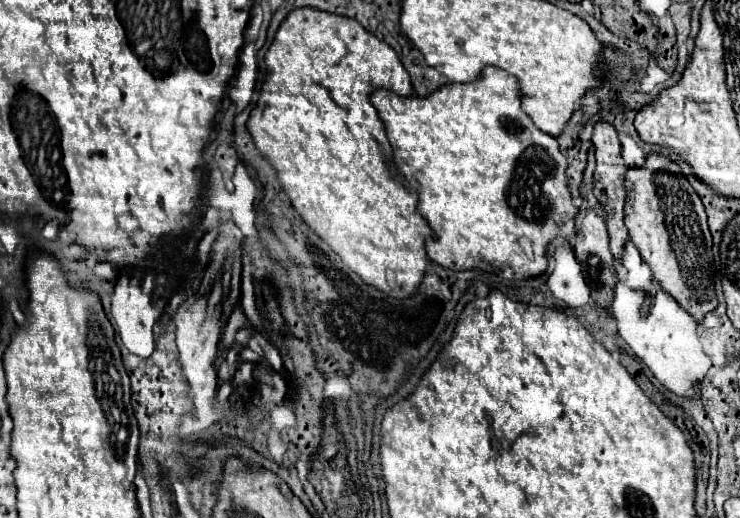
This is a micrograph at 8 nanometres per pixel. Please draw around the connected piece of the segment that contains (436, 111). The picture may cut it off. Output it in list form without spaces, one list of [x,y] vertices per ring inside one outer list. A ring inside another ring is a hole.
[[[485,67],[481,71],[479,81],[469,81],[469,83],[445,83],[443,87],[439,87],[437,91],[429,93],[427,97],[417,97],[417,95],[409,95],[409,97],[401,97],[393,91],[387,89],[377,89],[371,95],[371,103],[379,113],[379,119],[385,125],[387,131],[387,139],[393,147],[393,163],[395,169],[399,173],[399,177],[403,177],[405,181],[409,181],[409,185],[413,189],[417,189],[419,193],[419,215],[427,221],[427,225],[431,227],[433,235],[427,237],[425,247],[427,247],[427,255],[431,261],[453,269],[453,271],[461,271],[461,269],[483,269],[483,271],[491,271],[497,273],[501,278],[507,280],[525,280],[527,277],[535,277],[545,273],[547,269],[547,259],[545,259],[545,251],[547,251],[547,243],[561,235],[565,239],[571,239],[575,233],[575,215],[577,215],[577,207],[571,203],[571,193],[565,181],[565,169],[567,169],[567,159],[559,153],[559,145],[557,141],[543,133],[541,129],[535,127],[535,123],[521,111],[519,107],[519,83],[517,79],[503,71],[503,69],[495,69],[495,67]]]

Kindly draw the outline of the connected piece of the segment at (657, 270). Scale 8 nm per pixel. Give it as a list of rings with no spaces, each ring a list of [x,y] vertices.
[[[649,153],[645,157],[643,167],[627,167],[625,173],[625,225],[629,229],[629,237],[639,249],[641,257],[653,271],[653,277],[659,285],[671,293],[689,313],[697,319],[703,319],[705,313],[717,307],[715,297],[715,269],[713,269],[713,253],[711,253],[711,233],[707,227],[705,207],[691,187],[689,179],[677,169],[679,163],[671,161],[661,153]]]

